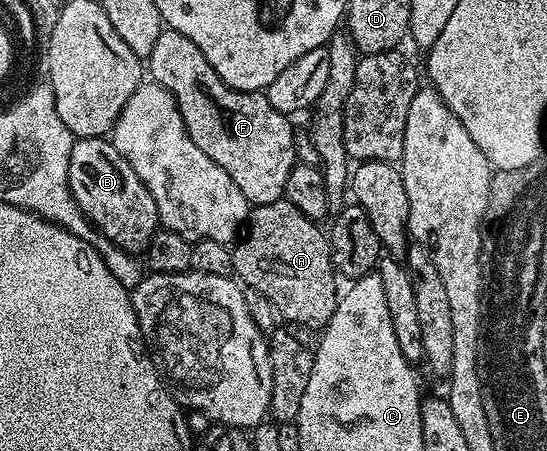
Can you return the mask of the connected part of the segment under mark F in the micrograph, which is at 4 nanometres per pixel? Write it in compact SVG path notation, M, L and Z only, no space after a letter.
M165 27L162 28L155 47L151 50L151 55L147 58L147 73L149 73L156 84L161 85L177 101L179 115L183 115L183 123L187 127L187 135L191 135L191 143L207 155L207 159L219 163L227 175L231 175L235 187L243 191L243 195L250 203L256 207L275 203L282 200L285 196L287 187L287 175L291 175L297 156L293 150L293 135L295 126L292 125L290 118L286 114L275 111L271 107L268 96L264 92L244 93L238 89L227 87L219 75L215 75L215 67L203 59L203 51L187 39L187 35L179 35L179 31Z

